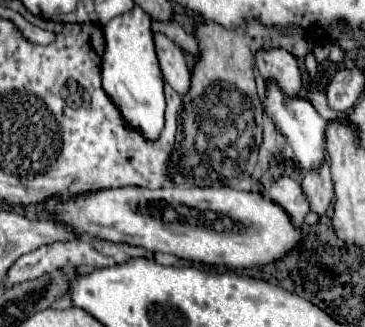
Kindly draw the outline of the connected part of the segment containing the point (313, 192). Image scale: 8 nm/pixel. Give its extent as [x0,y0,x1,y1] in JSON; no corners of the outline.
[302,160,334,214]

